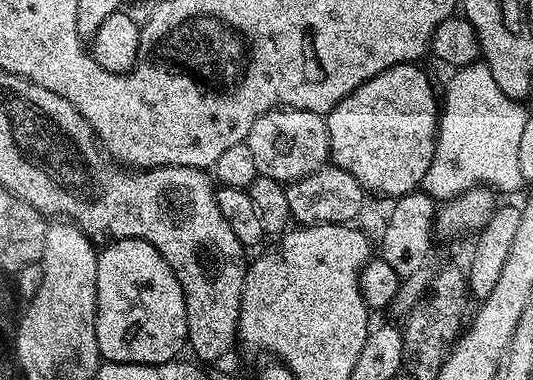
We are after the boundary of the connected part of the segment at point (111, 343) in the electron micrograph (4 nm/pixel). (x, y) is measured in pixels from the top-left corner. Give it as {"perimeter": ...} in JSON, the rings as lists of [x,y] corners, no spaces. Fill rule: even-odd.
{"perimeter":[[[116,240],[98,253],[97,306],[95,329],[100,357],[112,364],[168,364],[180,355],[179,347],[187,344],[185,294],[177,274],[161,254],[144,240]]]}

